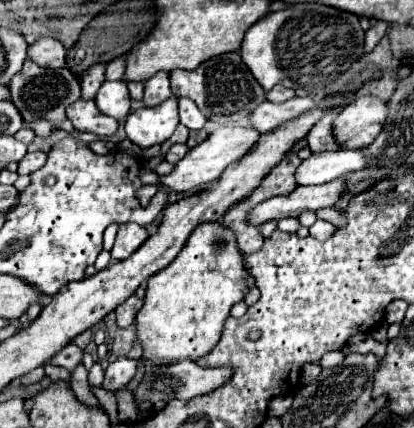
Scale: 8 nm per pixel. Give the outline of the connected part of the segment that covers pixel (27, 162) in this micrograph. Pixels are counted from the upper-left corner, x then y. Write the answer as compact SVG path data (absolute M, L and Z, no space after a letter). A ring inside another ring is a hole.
M43 151L27 153L27 155L19 161L19 169L17 169L17 173L19 173L19 175L31 175L33 171L41 169L41 167L45 165L45 161L47 161L47 153L43 153Z

